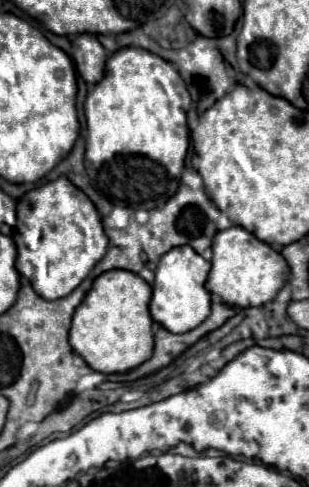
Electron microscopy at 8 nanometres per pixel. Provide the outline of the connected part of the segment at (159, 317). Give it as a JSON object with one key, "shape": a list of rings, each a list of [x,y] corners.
{"shape":[[[173,247],[167,251],[155,269],[153,299],[149,303],[151,317],[171,333],[185,333],[199,327],[207,319],[211,307],[211,293],[205,287],[209,271],[211,263],[197,255],[191,247]]]}

